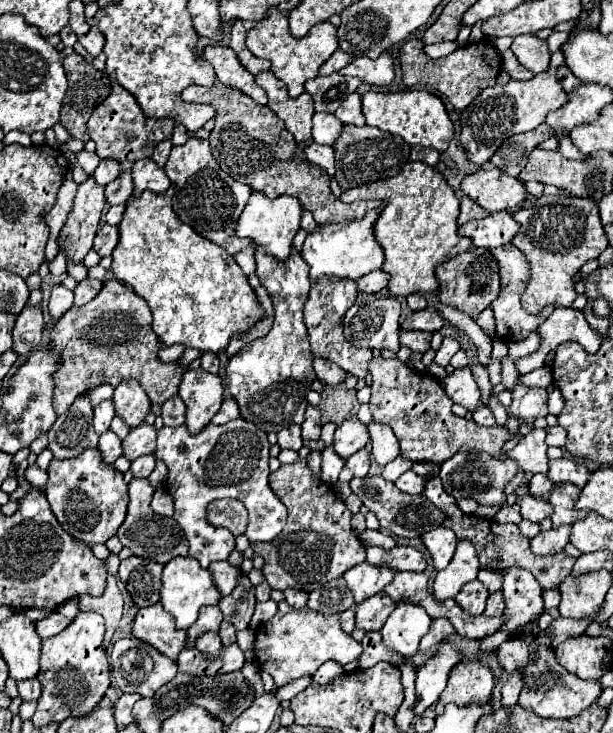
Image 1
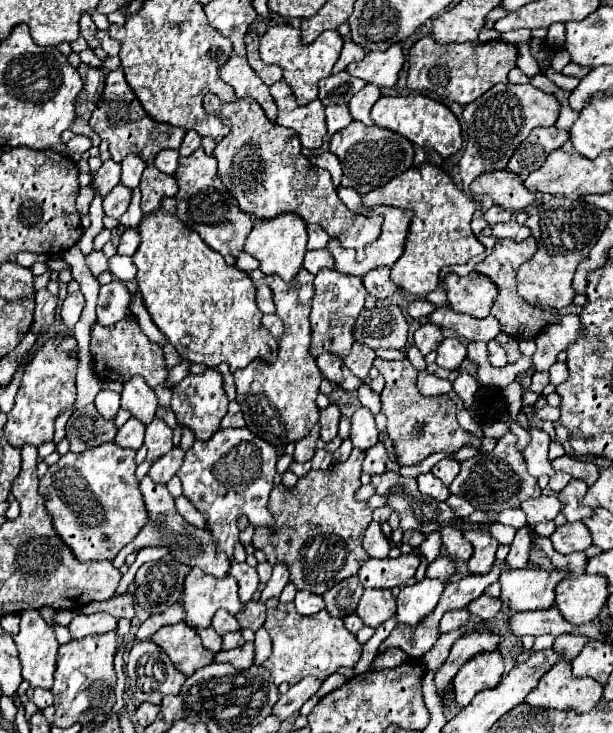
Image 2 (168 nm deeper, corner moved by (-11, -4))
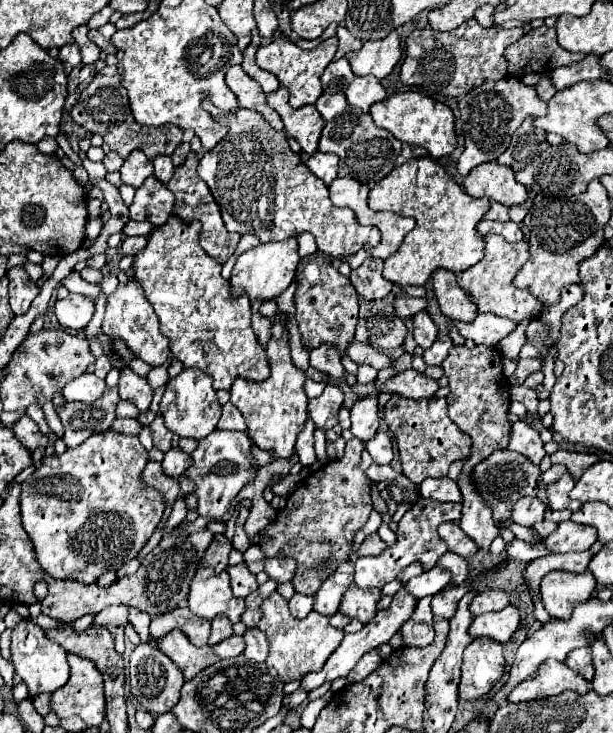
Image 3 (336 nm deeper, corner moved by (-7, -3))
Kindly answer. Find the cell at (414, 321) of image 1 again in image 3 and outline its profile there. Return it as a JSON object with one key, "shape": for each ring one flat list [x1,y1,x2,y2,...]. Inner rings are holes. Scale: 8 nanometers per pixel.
{"shape":[[479,313,479,317,473,323,453,321,453,325,465,339,473,339,477,345,491,345,491,347,497,345,517,327,513,321,507,321,493,313]]}

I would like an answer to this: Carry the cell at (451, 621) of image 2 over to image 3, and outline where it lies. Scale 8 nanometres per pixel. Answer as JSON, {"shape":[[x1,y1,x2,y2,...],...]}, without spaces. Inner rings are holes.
{"shape":[[447,587,447,589,443,589,441,593,437,593,437,595,433,597,433,603,431,603,433,613,435,613,437,617,451,619,451,617,455,615,455,611,457,611,459,599,461,599,465,593,467,593,467,587]]}

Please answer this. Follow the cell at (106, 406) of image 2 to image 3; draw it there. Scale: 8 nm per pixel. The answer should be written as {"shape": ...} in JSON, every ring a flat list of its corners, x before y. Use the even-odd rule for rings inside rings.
{"shape":[[85,373,83,377,77,377,63,389,63,397,69,401,81,401,81,403,95,403,105,393,105,381]]}

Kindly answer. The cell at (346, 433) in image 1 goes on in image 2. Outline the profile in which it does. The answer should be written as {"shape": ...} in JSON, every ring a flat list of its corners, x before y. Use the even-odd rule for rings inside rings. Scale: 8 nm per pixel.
{"shape":[[359,408,351,416,351,442,353,442,353,446,365,452,379,442,377,436,379,436,379,430,375,426,373,414,367,408]]}

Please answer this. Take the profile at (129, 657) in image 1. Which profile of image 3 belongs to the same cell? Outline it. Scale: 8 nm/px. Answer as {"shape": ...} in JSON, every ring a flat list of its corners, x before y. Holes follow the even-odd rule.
{"shape":[[139,643,135,647,135,651,129,659,129,691,145,711,149,711,149,713,167,713,179,701,179,689,181,689,183,681,185,679,181,675,181,669,165,653,161,653,159,649,153,649,149,643]]}

